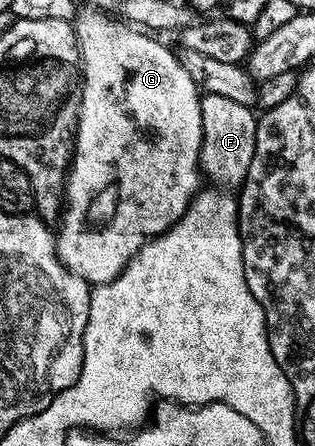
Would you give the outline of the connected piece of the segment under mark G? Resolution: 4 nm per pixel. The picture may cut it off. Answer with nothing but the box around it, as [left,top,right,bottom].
[55,26,203,284]

